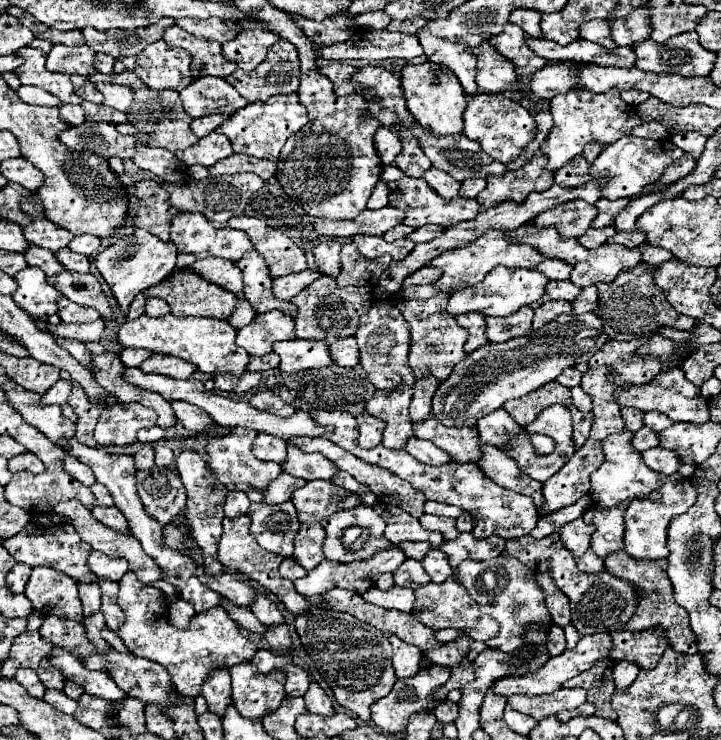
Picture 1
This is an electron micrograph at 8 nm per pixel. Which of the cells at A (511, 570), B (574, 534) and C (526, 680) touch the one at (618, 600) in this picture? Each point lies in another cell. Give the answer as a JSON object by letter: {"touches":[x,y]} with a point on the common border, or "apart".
{"A":{"touches":[520,561]},"B":{"touches":[565,547]},"C":{"touches":[596,632]}}

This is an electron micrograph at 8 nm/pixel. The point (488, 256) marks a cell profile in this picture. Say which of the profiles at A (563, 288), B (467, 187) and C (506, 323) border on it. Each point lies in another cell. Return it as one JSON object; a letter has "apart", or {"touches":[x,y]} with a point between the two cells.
{"A":{"touches":[558,279]},"B":"apart","C":"apart"}

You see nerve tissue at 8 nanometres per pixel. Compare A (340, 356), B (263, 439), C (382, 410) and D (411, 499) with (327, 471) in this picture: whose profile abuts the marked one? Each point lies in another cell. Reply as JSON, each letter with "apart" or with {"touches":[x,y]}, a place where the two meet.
{"A":"apart","B":{"touches":[286,453]},"C":"apart","D":{"touches":[314,451]}}

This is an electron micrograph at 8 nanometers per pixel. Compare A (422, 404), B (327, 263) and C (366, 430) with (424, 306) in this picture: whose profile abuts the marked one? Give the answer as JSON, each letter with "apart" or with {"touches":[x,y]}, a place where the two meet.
{"A":{"touches":[429,376]},"B":"apart","C":"apart"}

